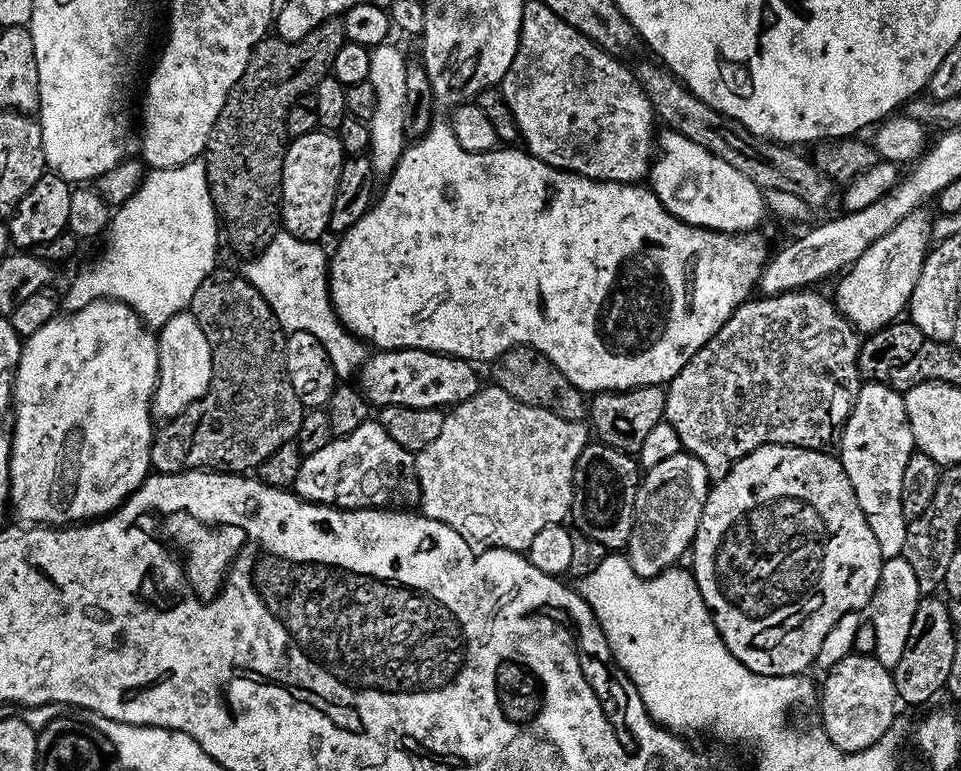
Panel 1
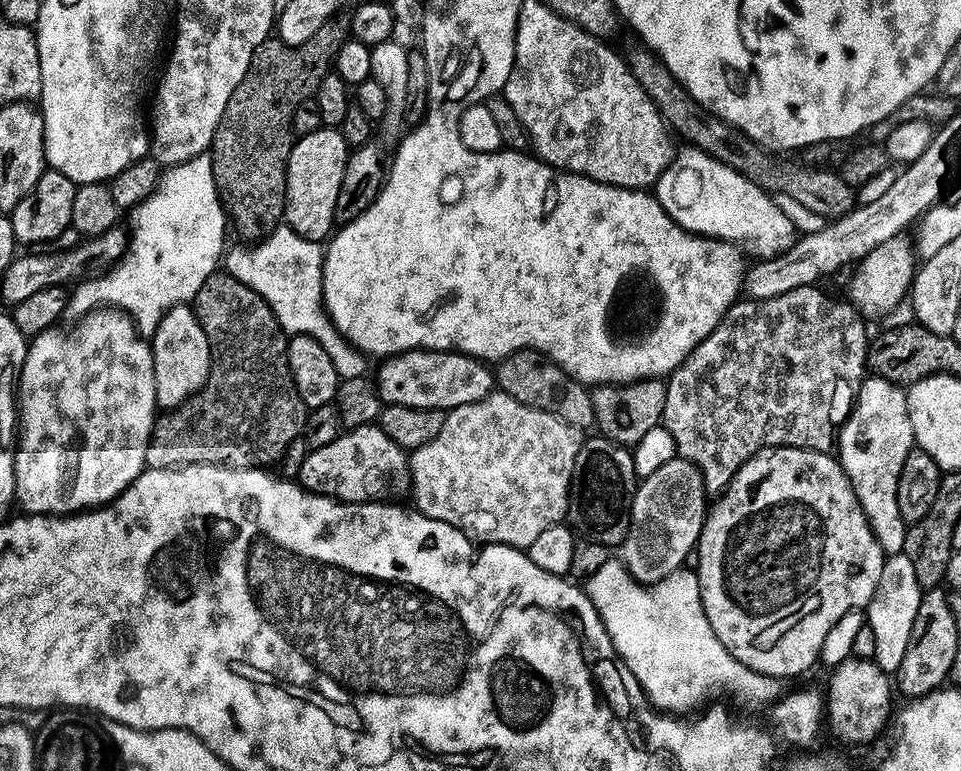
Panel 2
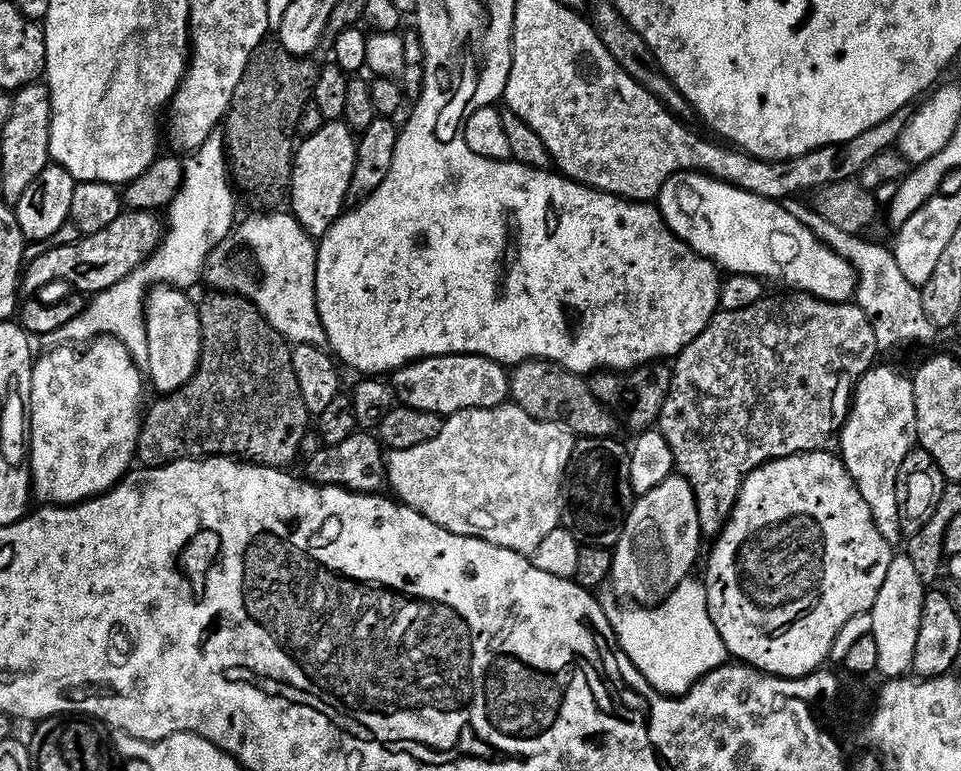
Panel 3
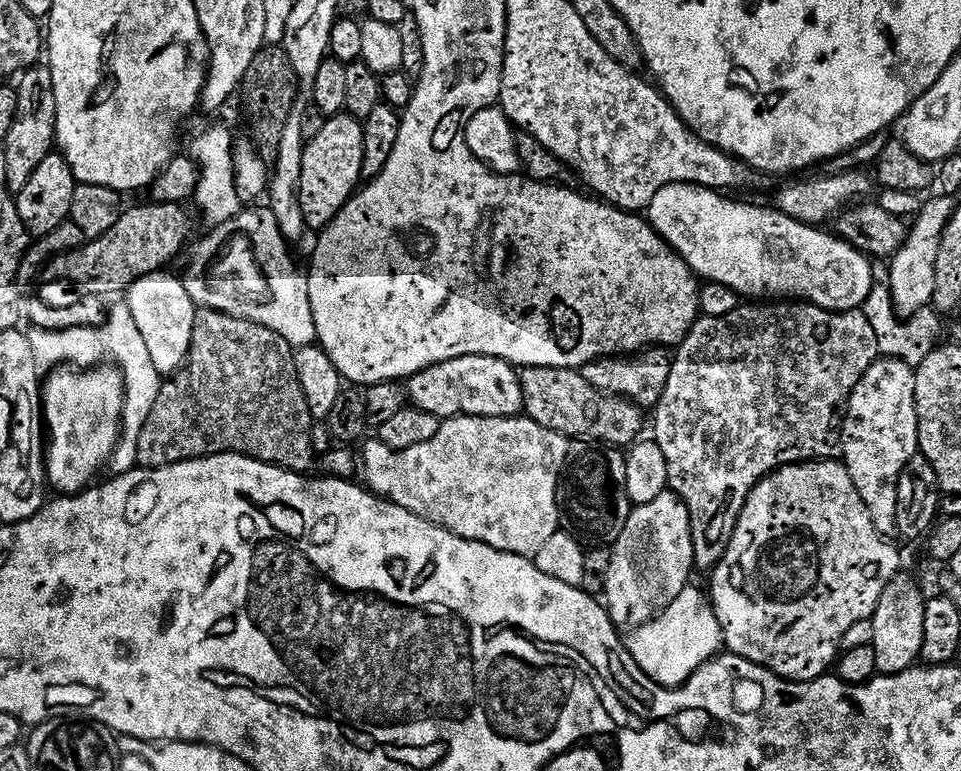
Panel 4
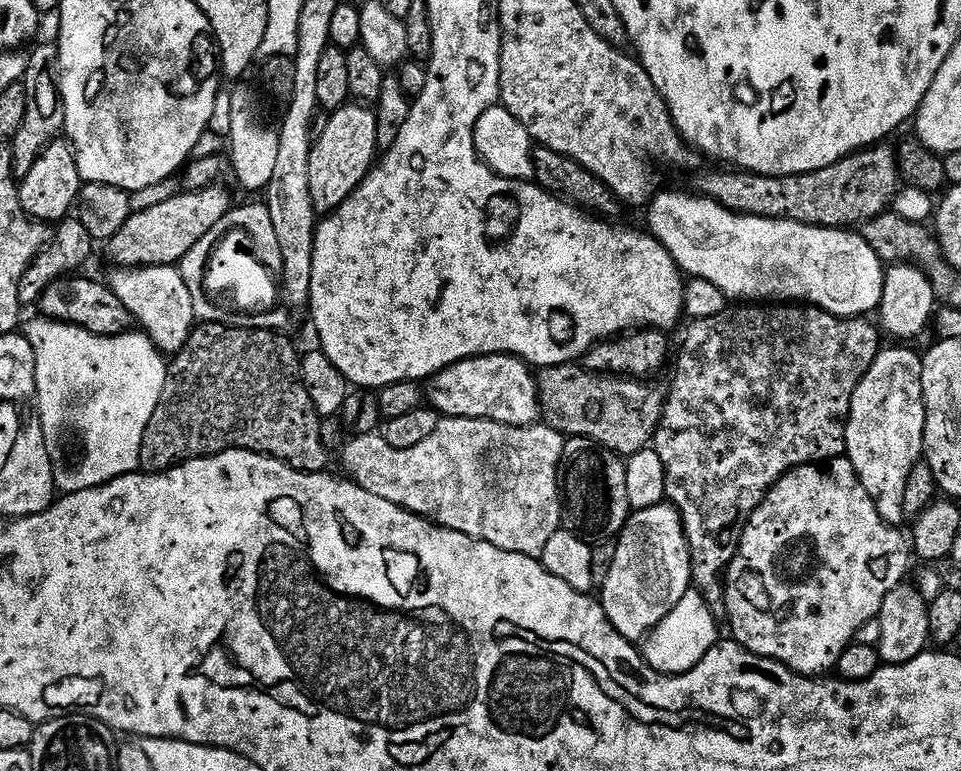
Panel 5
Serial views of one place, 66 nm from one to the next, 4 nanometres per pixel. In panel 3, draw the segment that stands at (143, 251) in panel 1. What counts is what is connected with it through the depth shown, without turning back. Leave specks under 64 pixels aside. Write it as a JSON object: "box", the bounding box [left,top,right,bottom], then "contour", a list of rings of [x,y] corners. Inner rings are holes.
{"box":[82,134,238,362],"contour":[[[213,134],[197,152],[191,153],[184,160],[184,184],[166,209],[167,228],[154,255],[122,282],[110,286],[105,292],[95,293],[93,300],[96,301],[87,305],[82,316],[83,323],[93,324],[100,334],[111,333],[115,324],[120,328],[128,328],[122,333],[123,339],[132,357],[138,362],[143,361],[148,355],[144,310],[149,289],[153,286],[167,286],[192,290],[196,283],[201,283],[208,255],[232,235],[238,220],[231,187],[233,185],[230,183],[223,135]]]}

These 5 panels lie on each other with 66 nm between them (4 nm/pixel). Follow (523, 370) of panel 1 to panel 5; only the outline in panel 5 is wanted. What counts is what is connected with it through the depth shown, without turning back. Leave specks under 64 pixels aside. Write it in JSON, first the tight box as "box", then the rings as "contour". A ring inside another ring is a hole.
{"box":[535,363,665,458],"contour":[[[575,363],[541,368],[535,377],[543,423],[565,437],[601,444],[617,457],[627,458],[649,447],[664,418],[665,389],[651,388],[651,383],[643,380],[593,376]]]}

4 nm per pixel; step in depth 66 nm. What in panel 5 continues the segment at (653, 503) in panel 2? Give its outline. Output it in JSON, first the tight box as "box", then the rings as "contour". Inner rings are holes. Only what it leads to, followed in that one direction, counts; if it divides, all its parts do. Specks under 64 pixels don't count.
{"box":[598,502,692,643],"contour":[[[661,502],[649,509],[638,509],[628,517],[627,524],[616,540],[616,560],[600,586],[598,599],[607,620],[624,638],[632,643],[643,641],[674,610],[692,584],[690,550],[680,513],[671,503]]]}

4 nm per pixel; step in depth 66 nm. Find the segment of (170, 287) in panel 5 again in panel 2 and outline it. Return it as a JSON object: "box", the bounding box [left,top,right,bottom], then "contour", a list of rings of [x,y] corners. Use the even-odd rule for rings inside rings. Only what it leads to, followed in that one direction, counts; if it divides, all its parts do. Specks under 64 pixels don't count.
{"box":[151,306,212,406],"contour":[[[179,306],[165,312],[151,346],[156,367],[157,401],[169,400],[169,405],[175,406],[189,400],[204,388],[210,376],[212,351],[210,342],[191,307]]]}

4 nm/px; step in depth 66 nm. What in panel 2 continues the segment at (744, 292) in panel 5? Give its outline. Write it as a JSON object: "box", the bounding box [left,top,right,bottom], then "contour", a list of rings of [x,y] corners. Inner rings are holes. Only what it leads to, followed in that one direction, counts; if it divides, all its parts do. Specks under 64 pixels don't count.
{"box":[654,150,798,261],"contour":[[[684,150],[662,174],[654,195],[678,227],[705,240],[741,244],[757,261],[778,260],[796,247],[798,233],[761,185],[704,152]]]}

